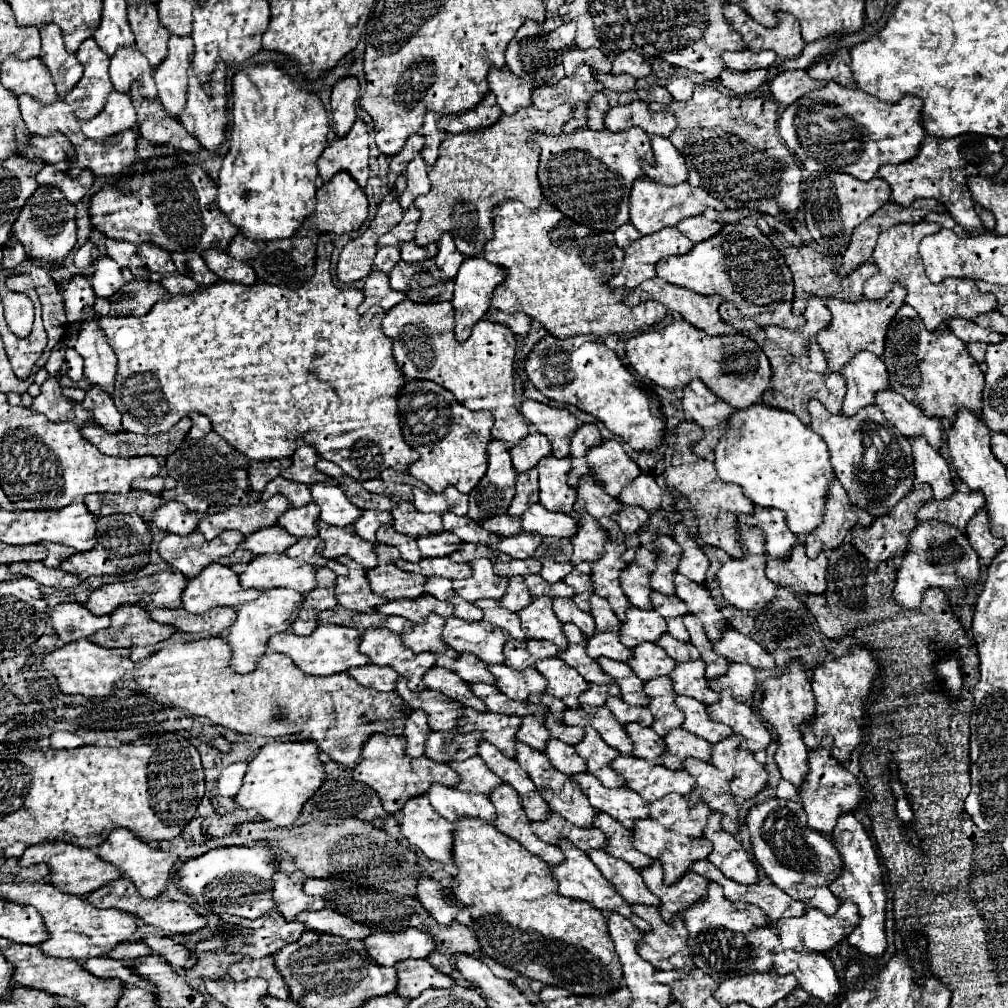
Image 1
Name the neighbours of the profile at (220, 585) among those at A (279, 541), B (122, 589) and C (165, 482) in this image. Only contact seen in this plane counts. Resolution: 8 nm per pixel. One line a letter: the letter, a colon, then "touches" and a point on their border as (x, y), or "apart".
A: apart
B: touches (182, 593)
C: apart

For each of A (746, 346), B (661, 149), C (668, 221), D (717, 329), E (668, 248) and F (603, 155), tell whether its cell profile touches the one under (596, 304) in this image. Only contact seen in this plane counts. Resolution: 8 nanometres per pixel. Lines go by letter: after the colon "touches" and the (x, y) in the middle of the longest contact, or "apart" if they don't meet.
A: touches (642, 331)
B: apart
C: apart
D: touches (643, 302)
E: touches (617, 274)
F: touches (575, 221)

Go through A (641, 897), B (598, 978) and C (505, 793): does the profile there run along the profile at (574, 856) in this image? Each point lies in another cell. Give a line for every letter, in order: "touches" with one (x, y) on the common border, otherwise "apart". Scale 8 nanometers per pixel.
A: touches (608, 879)
B: touches (572, 897)
C: touches (564, 856)

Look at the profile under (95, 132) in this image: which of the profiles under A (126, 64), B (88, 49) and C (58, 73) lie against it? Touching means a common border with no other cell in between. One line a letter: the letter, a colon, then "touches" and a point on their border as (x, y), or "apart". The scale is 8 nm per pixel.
A: touches (120, 91)
B: touches (100, 111)
C: apart

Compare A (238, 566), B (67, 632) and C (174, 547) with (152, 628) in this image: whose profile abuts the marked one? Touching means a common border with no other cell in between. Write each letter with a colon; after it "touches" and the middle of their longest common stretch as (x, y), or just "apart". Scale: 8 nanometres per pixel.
A: apart
B: touches (103, 628)
C: apart

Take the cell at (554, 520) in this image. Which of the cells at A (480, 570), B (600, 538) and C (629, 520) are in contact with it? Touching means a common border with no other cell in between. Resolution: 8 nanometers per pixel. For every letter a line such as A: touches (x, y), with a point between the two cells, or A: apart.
A: apart
B: touches (577, 528)
C: apart

